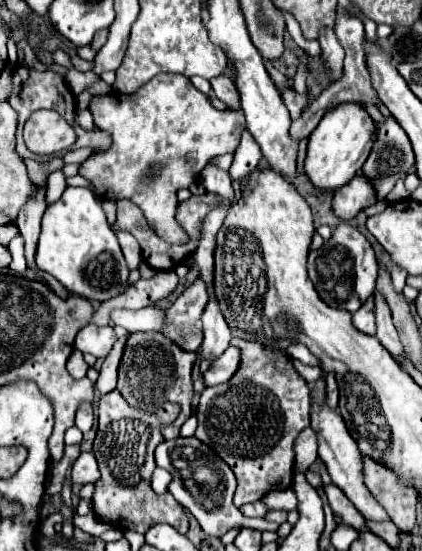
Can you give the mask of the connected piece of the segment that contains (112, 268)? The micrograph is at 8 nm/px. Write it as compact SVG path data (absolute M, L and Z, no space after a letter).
M66 187L60 201L46 209L36 263L42 271L58 279L70 293L90 301L108 301L130 289L130 269L120 245L106 221L100 201L86 187Z

